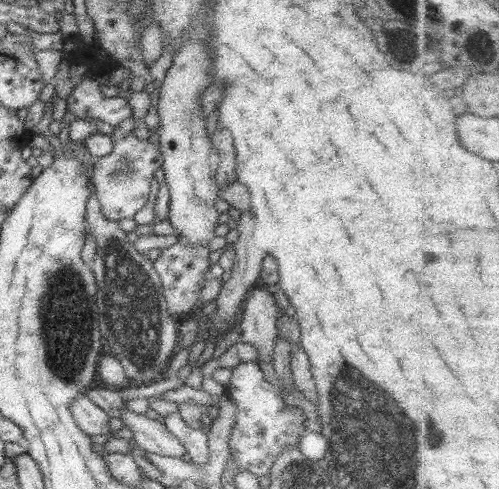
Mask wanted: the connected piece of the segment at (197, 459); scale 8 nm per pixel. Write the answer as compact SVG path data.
M178 413L166 416L164 425L180 441L180 445L188 453L192 465L204 467L208 463L207 434L204 431L186 426Z

